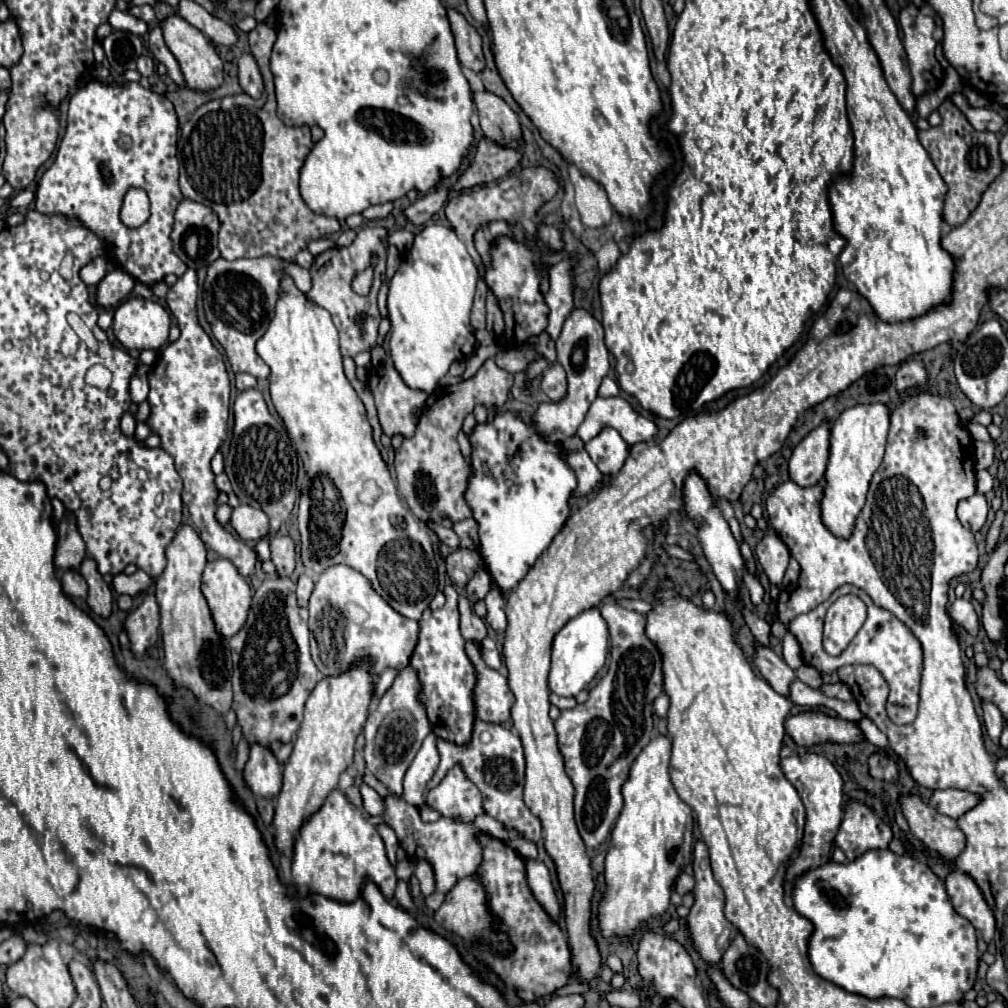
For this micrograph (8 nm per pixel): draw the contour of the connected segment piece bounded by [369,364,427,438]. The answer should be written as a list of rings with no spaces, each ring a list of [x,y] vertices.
[[[391,364],[369,376],[369,388],[375,396],[383,432],[387,436],[403,434],[409,438],[417,424],[417,420],[413,418],[413,410],[423,408],[427,394],[411,390]]]

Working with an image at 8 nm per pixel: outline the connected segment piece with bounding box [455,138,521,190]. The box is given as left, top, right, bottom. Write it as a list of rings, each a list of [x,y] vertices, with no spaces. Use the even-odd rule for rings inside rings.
[[[483,138],[477,146],[477,154],[475,154],[469,170],[461,174],[455,188],[463,190],[463,188],[477,186],[477,184],[487,184],[487,182],[499,180],[501,176],[509,174],[511,168],[517,166],[519,158],[521,158],[519,150],[509,150],[509,148],[503,148],[503,146],[493,144]]]

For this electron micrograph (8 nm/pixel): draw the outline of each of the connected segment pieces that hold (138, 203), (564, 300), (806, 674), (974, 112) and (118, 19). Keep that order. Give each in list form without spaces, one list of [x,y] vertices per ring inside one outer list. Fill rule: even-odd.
[[[129,190],[123,198],[121,206],[121,222],[127,228],[139,228],[149,218],[149,206],[147,206],[147,194],[143,190]]]
[[[563,260],[555,266],[549,268],[549,278],[551,278],[551,288],[545,294],[545,304],[549,308],[549,316],[547,316],[547,328],[545,332],[557,340],[561,326],[565,322],[565,318],[569,316],[569,312],[573,310],[573,298],[571,298],[571,260]]]
[[[801,666],[801,668],[797,668],[797,678],[801,682],[805,682],[807,686],[811,686],[811,688],[819,688],[819,684],[823,682],[821,674],[813,666]]]
[[[954,93],[951,96],[951,100],[959,106],[959,110],[967,116],[967,120],[971,122],[971,126],[975,130],[979,131],[989,131],[989,132],[999,132],[1005,124],[1005,120],[995,114],[995,110],[989,110],[989,108],[973,108],[967,98],[961,93]]]
[[[113,10],[113,12],[111,12],[109,24],[111,24],[111,28],[115,28],[115,30],[125,30],[125,32],[139,34],[139,36],[149,30],[149,26],[147,26],[143,20],[133,18],[133,16],[127,16],[127,12],[121,12],[121,10]]]

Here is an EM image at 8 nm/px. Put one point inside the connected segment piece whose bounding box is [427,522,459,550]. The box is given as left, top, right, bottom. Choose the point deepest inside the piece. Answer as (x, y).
(447, 535)

